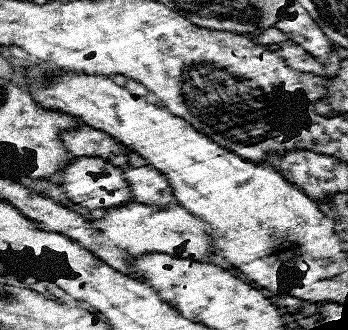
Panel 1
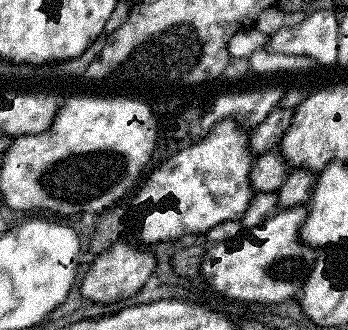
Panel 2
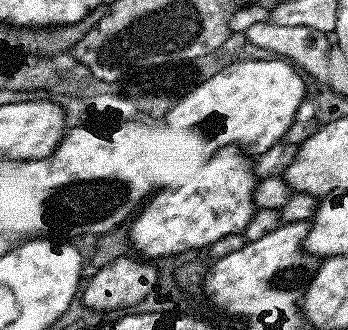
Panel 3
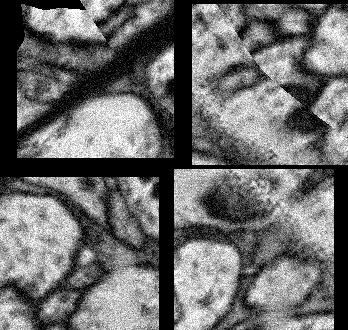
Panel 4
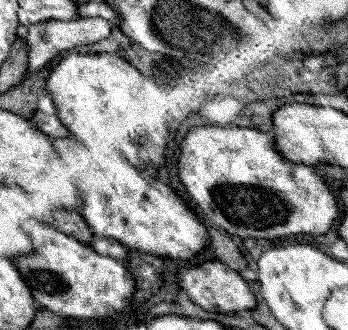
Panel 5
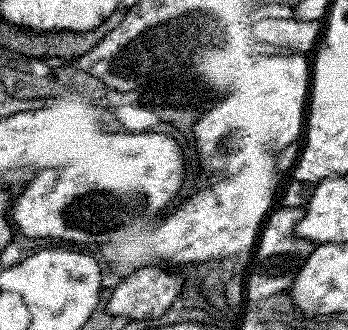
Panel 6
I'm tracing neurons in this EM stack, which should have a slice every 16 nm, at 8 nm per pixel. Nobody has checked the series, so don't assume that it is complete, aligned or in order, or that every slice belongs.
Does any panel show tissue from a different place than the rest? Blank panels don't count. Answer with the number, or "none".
1

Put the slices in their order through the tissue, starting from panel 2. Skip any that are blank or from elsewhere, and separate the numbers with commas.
2, 3, 4, 5, 6

